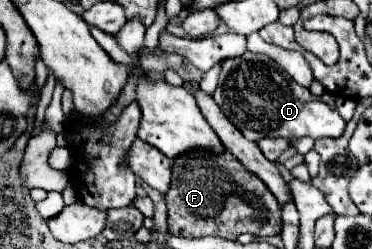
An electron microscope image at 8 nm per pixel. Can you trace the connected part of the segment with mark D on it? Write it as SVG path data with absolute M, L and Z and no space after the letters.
M245 51L241 57L221 61L219 85L213 99L249 141L263 137L339 137L345 131L345 119L337 111L333 95L311 95L309 89L295 83L279 63L261 53Z

